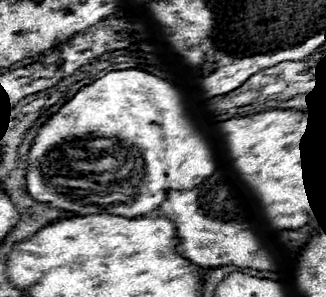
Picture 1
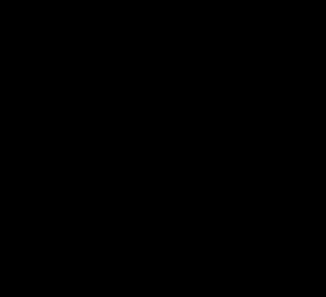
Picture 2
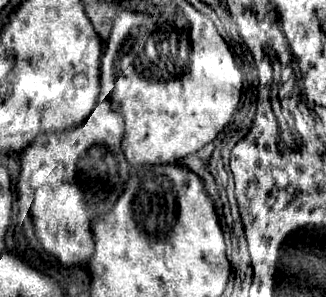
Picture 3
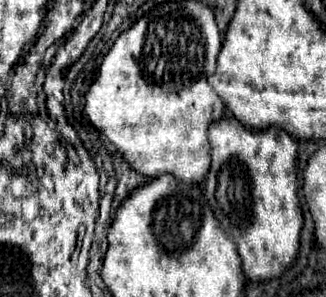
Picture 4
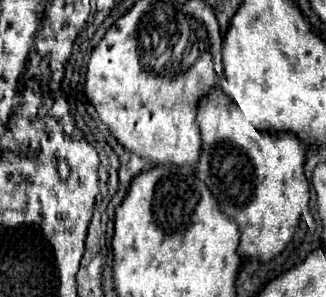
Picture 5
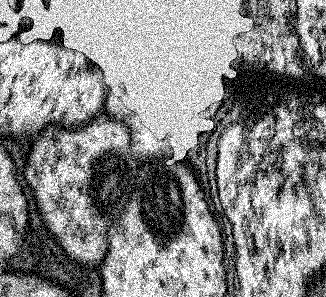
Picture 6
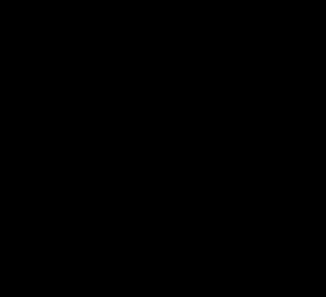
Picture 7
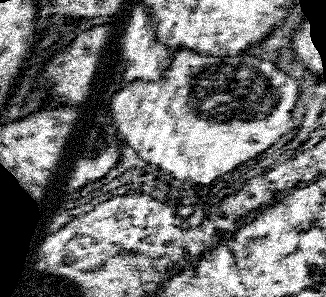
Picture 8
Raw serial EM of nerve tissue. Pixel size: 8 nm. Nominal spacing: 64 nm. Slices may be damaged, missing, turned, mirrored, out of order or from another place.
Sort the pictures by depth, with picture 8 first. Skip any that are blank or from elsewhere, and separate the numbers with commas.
8, 1, 5, 3, 4, 6

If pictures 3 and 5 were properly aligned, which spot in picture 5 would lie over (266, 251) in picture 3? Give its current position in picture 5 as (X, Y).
(63, 253)

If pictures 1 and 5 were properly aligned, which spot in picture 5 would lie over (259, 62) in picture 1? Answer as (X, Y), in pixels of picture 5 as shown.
(67, 271)

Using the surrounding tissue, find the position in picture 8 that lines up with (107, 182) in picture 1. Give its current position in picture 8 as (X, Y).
(226, 90)

